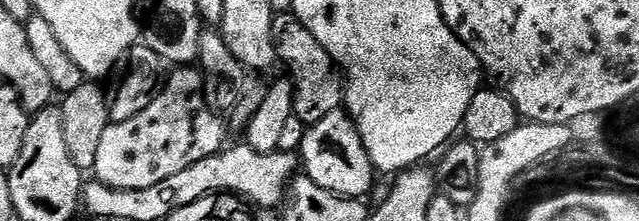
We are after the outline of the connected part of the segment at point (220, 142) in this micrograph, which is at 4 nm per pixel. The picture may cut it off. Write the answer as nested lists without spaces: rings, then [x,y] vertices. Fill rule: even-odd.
[[[181,66],[174,72],[177,73],[170,78],[169,85],[166,88],[164,85],[154,95],[147,110],[126,120],[110,123],[109,128],[103,132],[103,139],[99,142],[99,154],[92,169],[100,183],[123,190],[143,190],[147,186],[155,186],[155,182],[163,182],[163,178],[171,178],[171,174],[179,174],[179,170],[187,170],[187,166],[213,156],[226,147],[225,124],[217,117],[220,115],[207,95],[204,75],[193,66]]]

